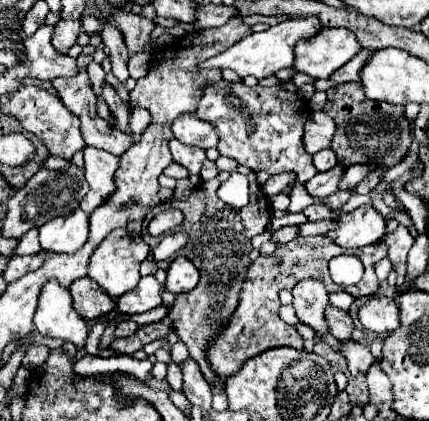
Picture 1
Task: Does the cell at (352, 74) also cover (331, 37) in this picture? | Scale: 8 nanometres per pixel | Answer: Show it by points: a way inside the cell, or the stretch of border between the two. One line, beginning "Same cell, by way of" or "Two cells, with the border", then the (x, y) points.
Two cells, with the border (315, 80), (328, 79), (339, 71), (340, 68), (343, 68), (344, 64), (347, 64), (362, 48)

